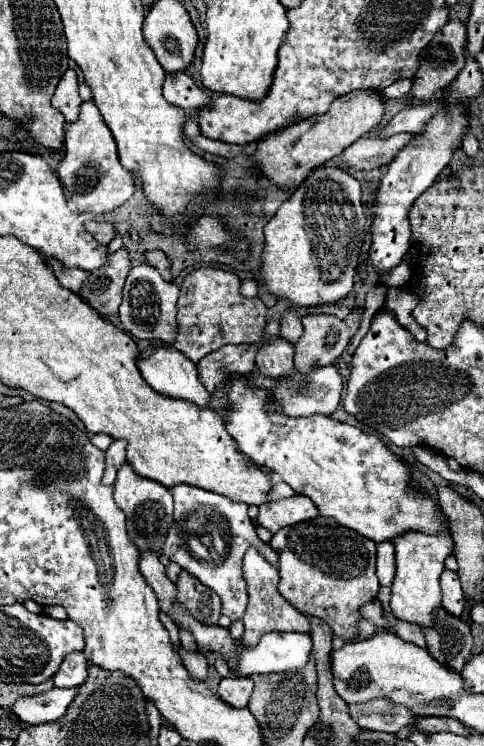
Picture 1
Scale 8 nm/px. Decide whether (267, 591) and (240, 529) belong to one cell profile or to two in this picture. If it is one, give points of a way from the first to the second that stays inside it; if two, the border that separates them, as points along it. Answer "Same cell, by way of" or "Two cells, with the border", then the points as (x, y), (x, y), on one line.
Two cells, with the border (242, 620), (248, 603), (246, 581), (244, 580), (242, 570), (242, 560), (245, 553), (250, 548), (255, 548), (273, 567), (278, 568)

